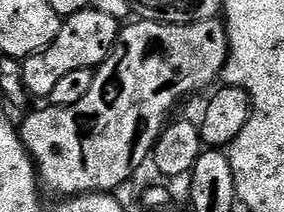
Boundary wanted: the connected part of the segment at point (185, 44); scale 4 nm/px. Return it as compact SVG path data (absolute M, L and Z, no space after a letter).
M210 18L209 20L201 20L193 24L185 24L184 26L170 26L169 24L161 24L160 22L145 22L142 20L132 21L132 26L124 25L119 31L119 40L111 50L111 55L100 64L95 70L95 79L93 80L93 88L89 88L89 96L84 96L76 106L53 106L48 105L47 110L35 110L27 119L24 120L23 126L21 122L21 137L23 147L30 154L32 162L38 173L40 183L44 187L47 186L52 190L55 196L78 196L80 194L98 194L100 192L115 192L124 184L130 183L131 178L135 174L135 169L144 161L150 159L152 150L155 149L155 142L159 139L159 133L169 121L171 109L178 104L182 98L187 98L190 94L195 94L198 90L203 90L206 86L214 87L220 81L223 69L227 63L227 28L219 18Z

